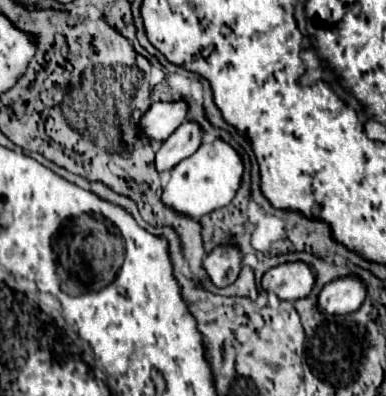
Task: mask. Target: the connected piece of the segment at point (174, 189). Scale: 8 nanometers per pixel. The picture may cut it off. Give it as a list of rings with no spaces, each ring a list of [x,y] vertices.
[[[217,138],[211,144],[201,144],[193,156],[181,160],[181,164],[177,164],[171,170],[171,176],[163,188],[163,200],[165,204],[183,214],[201,218],[211,210],[227,206],[233,200],[235,192],[239,190],[241,178],[243,178],[243,158],[231,144]]]

